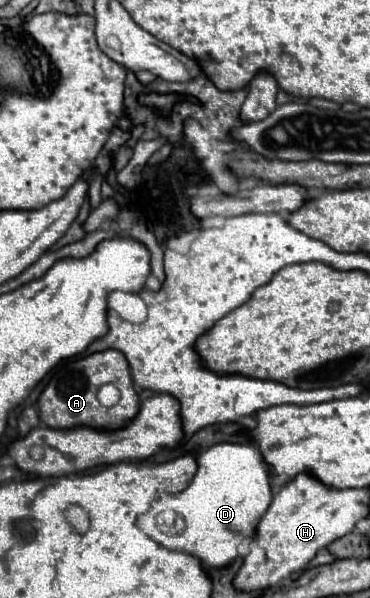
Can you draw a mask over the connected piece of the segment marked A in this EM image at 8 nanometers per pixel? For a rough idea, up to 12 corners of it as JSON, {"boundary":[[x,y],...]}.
{"boundary":[[117,349],[65,359],[37,399],[53,429],[119,429],[139,411]]}

